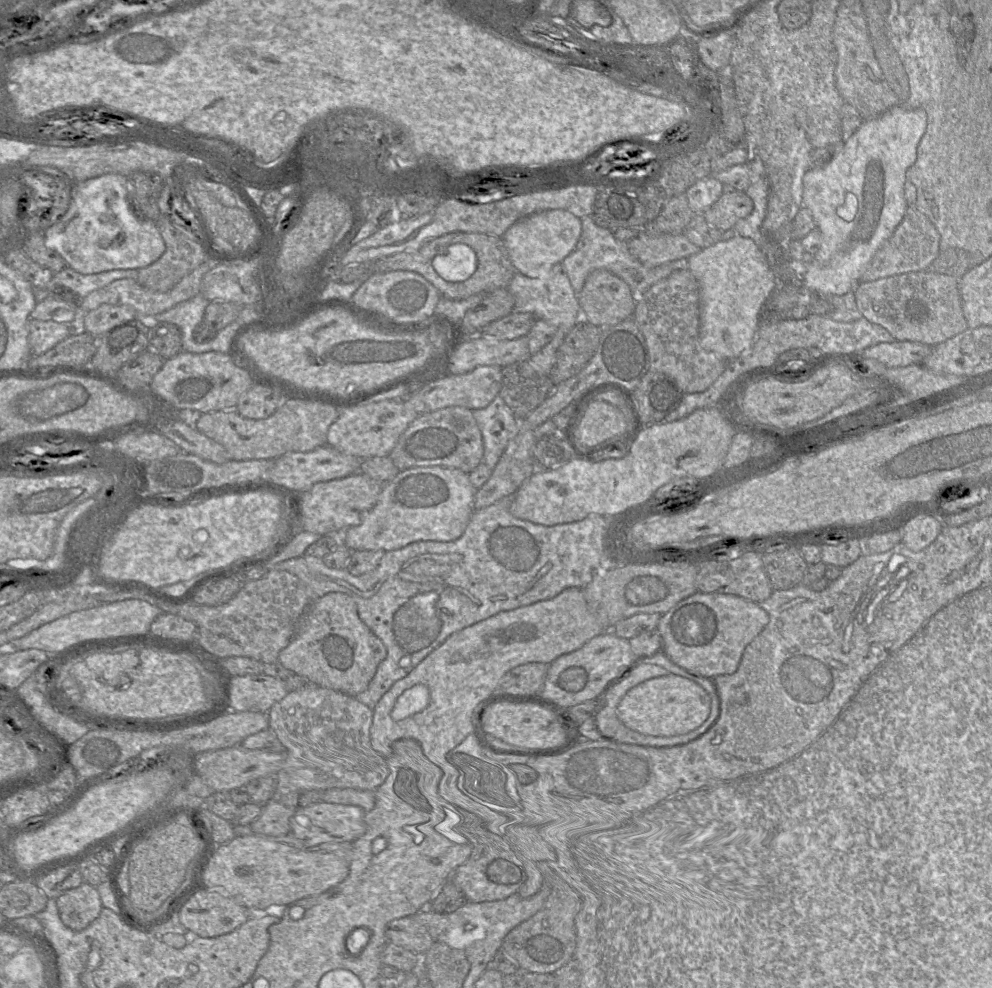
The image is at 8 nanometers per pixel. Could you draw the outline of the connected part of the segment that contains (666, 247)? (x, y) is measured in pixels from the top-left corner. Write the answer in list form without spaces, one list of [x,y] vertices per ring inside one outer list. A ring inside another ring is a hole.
[[[645,232],[627,241],[630,253],[645,267],[654,268],[665,263],[689,258],[701,249],[683,234],[649,235]]]

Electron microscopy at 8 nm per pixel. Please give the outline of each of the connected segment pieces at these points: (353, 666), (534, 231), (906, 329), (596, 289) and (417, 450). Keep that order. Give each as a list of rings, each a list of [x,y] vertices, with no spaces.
[[[331,592],[310,602],[296,625],[293,638],[280,651],[277,662],[309,684],[356,696],[367,689],[378,666],[386,657],[387,649],[384,643],[359,618],[353,599],[344,593]]]
[[[562,209],[543,210],[520,218],[502,236],[506,254],[514,269],[530,278],[546,274],[575,248],[581,235],[581,219]]]
[[[922,270],[870,282],[860,281],[854,288],[855,301],[862,317],[884,327],[895,338],[895,341],[914,341],[935,346],[968,328],[962,309],[959,279],[946,274]]]
[[[605,269],[591,272],[578,294],[588,322],[598,327],[612,327],[633,317],[637,302],[629,285]]]
[[[450,406],[419,414],[399,436],[388,456],[399,471],[412,467],[443,466],[469,474],[483,461],[484,443],[473,411]]]

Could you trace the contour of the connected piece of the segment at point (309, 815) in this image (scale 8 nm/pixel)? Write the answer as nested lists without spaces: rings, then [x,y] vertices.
[[[317,802],[307,809],[298,811],[291,821],[291,829],[300,840],[320,836],[327,833],[332,842],[340,844],[340,840],[353,842],[366,832],[361,823],[359,806],[344,805],[330,802]]]

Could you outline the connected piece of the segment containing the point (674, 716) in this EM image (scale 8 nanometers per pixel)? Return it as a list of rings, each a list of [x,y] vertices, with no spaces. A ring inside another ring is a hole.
[[[667,674],[648,679],[631,688],[617,706],[617,717],[629,729],[651,736],[683,733],[702,721],[710,711],[710,698],[696,682]]]

